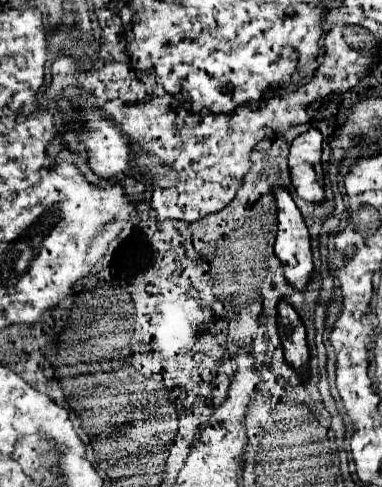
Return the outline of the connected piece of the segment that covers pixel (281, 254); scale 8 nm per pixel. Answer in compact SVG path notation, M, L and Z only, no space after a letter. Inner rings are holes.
M280 186L274 190L274 202L278 210L278 234L274 244L276 256L284 264L286 280L294 288L304 290L314 268L308 228L286 188Z

